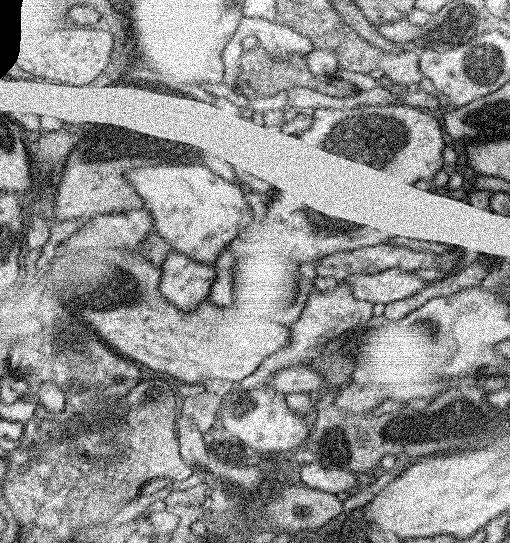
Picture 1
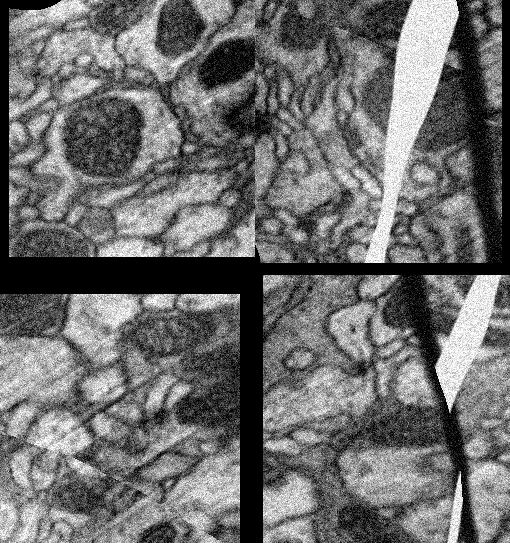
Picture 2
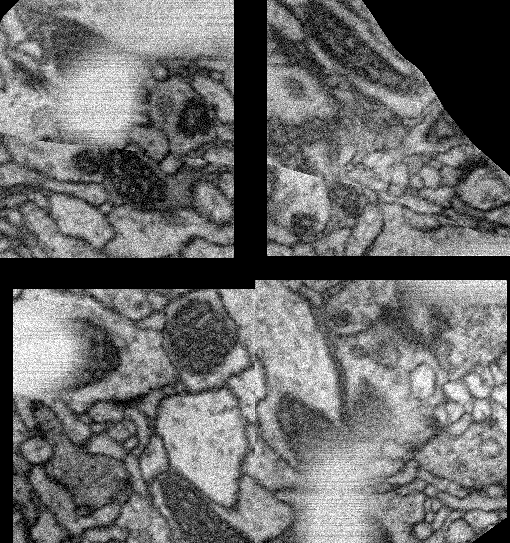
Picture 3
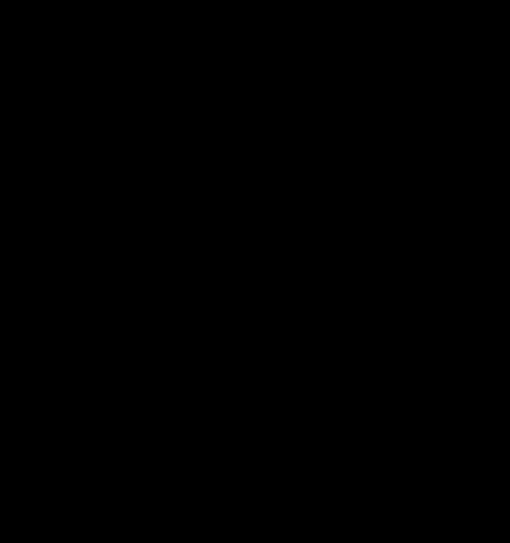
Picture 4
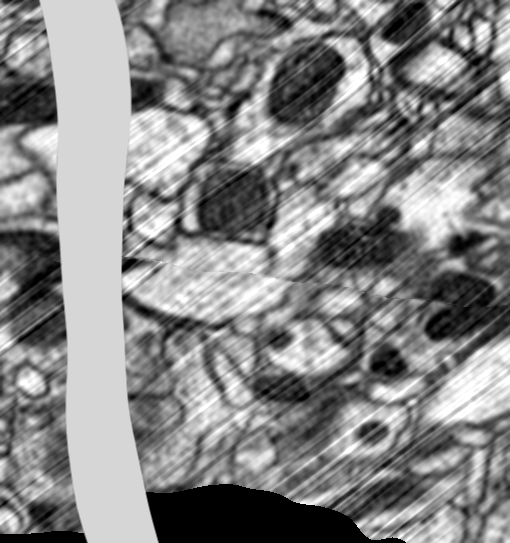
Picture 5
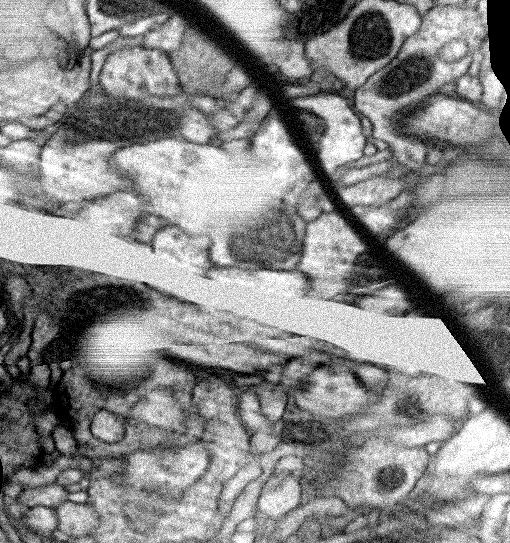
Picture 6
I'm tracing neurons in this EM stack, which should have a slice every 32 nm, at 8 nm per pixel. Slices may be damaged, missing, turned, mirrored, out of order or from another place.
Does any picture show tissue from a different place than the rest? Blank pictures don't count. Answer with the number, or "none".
none

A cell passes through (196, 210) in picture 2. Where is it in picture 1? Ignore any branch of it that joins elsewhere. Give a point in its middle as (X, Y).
(393, 284)

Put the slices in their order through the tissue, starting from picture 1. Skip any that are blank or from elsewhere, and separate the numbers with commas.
1, 3, 5, 6, 2

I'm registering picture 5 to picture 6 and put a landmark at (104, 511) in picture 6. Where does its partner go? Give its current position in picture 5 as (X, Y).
(25, 463)

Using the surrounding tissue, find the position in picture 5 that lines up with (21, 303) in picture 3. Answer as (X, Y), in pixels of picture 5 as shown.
(364, 72)

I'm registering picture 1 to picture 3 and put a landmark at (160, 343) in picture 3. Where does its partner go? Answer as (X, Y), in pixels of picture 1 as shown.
(291, 256)

